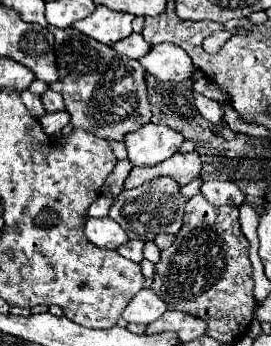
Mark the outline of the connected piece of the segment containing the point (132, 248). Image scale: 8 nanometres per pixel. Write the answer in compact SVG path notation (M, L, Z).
M129 240L127 244L123 244L117 252L129 260L135 260L135 262L141 262L143 260L143 242L141 240Z

